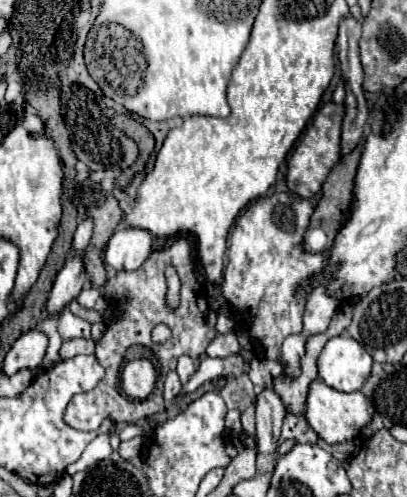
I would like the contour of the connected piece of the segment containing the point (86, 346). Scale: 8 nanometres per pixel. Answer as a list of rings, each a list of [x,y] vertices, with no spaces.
[[[71,339],[61,347],[61,361],[71,359],[75,355],[91,355],[95,353],[95,343],[91,339]]]

